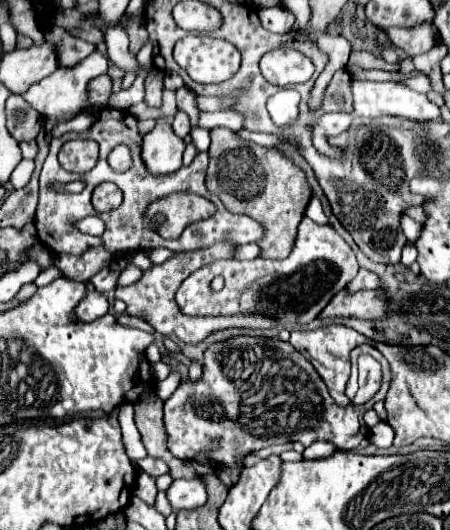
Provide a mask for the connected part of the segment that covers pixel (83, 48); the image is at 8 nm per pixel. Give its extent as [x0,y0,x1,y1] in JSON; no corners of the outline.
[46,27,96,67]

